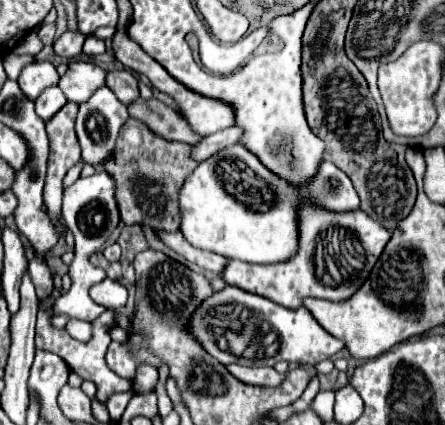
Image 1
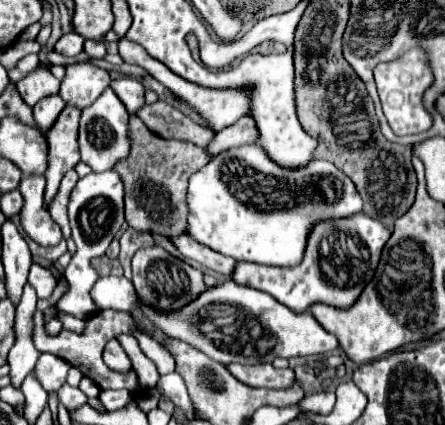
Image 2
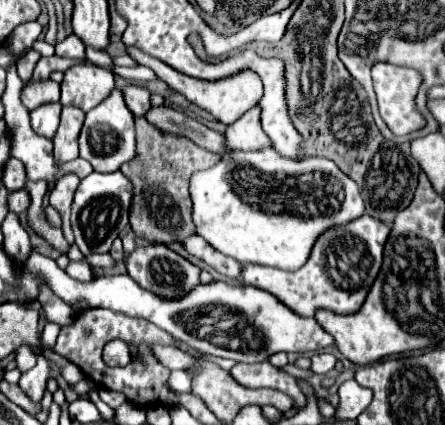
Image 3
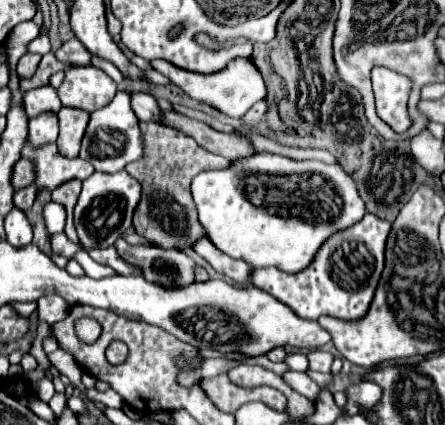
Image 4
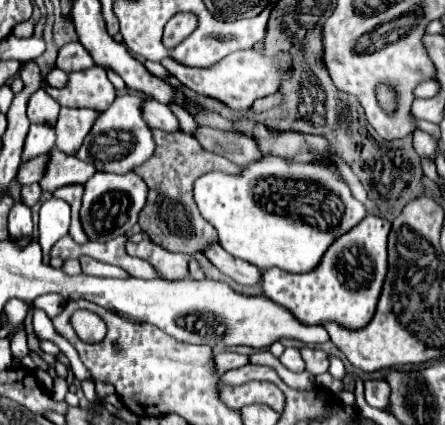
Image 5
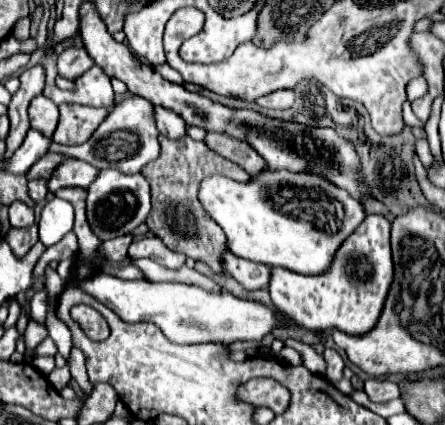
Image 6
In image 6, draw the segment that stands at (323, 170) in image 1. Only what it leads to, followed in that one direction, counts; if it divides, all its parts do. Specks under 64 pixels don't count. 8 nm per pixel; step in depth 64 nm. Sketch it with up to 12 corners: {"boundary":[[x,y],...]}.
{"boundary":[[310,172],[208,176],[198,200],[234,256],[328,270],[366,218]]}

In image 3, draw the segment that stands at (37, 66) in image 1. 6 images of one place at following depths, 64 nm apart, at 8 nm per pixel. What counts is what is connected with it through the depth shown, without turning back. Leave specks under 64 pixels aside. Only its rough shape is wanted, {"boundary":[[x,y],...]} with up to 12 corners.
{"boundary":[[30,80],[20,98],[28,110],[60,100],[60,84]]}

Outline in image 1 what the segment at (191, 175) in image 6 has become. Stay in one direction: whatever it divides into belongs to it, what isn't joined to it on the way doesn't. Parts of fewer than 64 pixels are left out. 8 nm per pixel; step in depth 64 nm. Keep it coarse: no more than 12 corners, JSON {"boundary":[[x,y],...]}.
{"boundary":[[128,118],[104,170],[124,224],[178,230],[198,162]]}

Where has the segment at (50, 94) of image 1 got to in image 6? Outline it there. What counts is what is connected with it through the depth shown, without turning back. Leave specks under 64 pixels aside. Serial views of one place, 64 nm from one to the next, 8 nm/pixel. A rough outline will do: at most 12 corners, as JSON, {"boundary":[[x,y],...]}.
{"boundary":[[30,128],[6,170],[26,174],[48,152],[52,138]]}

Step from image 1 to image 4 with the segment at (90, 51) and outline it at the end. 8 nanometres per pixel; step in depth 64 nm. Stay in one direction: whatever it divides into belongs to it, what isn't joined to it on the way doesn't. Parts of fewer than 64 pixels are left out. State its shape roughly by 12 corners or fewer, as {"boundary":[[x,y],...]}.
{"boundary":[[92,56],[100,66],[114,82],[122,82],[122,72],[104,58]]}

